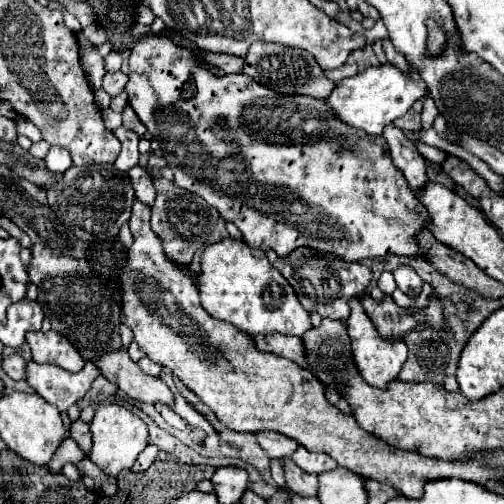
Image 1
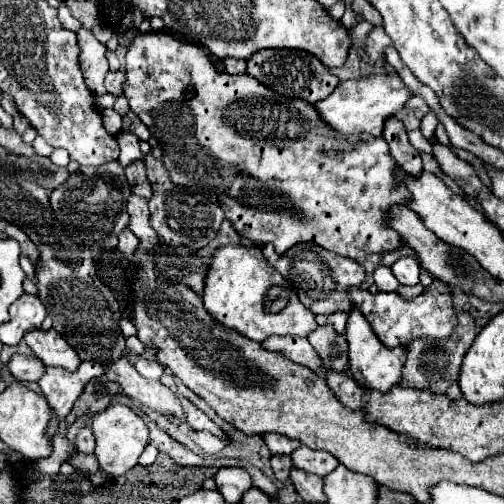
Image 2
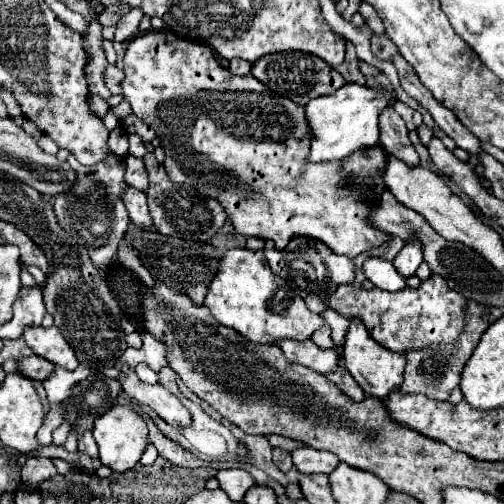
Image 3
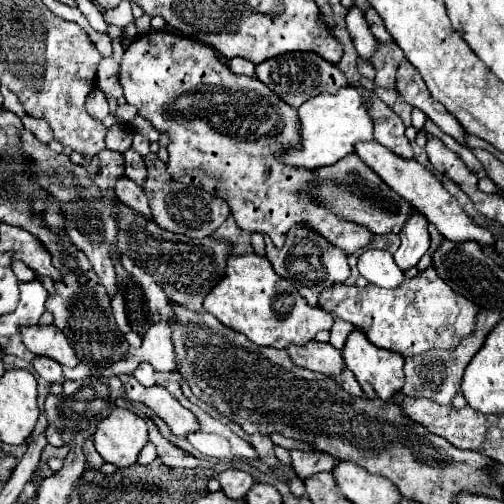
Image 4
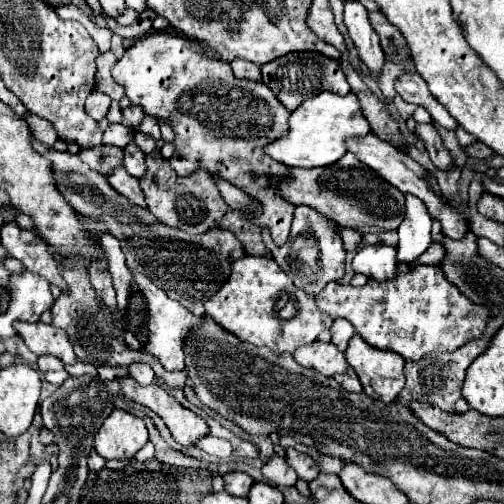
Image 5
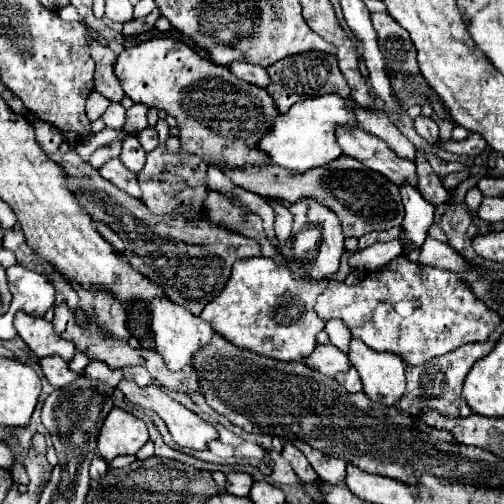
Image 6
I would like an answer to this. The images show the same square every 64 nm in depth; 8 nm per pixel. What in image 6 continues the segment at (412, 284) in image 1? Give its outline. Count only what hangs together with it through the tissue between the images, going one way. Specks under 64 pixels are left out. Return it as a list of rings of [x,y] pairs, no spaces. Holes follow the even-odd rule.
[[[408,184],[400,186],[400,194],[402,194],[404,208],[406,208],[406,216],[400,224],[400,230],[404,232],[412,248],[422,248],[428,236],[428,230],[432,226],[432,220],[434,220],[434,206],[426,202],[422,194]]]

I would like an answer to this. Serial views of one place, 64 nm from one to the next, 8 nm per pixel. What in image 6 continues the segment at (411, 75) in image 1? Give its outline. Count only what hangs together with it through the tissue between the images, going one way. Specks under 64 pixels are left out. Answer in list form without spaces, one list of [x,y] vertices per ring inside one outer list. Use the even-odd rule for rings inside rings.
[[[324,94],[302,100],[294,104],[286,114],[280,114],[274,120],[274,128],[260,140],[260,150],[266,152],[274,164],[290,168],[294,172],[306,172],[324,166],[342,154],[342,148],[336,142],[336,128],[358,128],[354,110],[354,100],[340,98],[336,94]]]

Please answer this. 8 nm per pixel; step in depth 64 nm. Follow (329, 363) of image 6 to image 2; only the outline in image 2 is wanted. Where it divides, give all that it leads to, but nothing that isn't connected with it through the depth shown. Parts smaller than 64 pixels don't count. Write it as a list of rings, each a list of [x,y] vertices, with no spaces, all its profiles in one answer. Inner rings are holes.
[[[270,336],[262,342],[262,346],[270,352],[280,352],[288,360],[306,366],[310,370],[318,370],[322,366],[320,356],[314,352],[306,338],[292,338],[292,336]]]

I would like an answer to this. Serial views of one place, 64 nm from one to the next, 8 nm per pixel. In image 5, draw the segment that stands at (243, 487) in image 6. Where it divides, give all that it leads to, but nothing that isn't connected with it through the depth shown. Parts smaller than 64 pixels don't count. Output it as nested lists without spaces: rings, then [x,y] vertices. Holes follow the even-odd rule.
[[[228,472],[222,476],[226,484],[226,492],[232,496],[248,496],[254,480],[246,472]]]

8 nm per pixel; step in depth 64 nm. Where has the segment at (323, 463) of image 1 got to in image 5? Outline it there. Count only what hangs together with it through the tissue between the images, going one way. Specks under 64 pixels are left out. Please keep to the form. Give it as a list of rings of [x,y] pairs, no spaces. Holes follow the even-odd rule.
[[[294,448],[286,450],[286,460],[296,470],[298,478],[302,478],[306,482],[314,480],[320,474],[320,466],[316,464],[316,460],[312,460],[310,456],[306,456],[306,454],[302,454],[302,452],[294,450]]]

